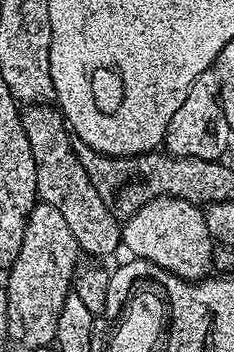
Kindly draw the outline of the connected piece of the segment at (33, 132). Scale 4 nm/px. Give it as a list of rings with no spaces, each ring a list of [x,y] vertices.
[[[25,105],[21,109],[21,126],[23,131],[27,131],[27,143],[31,143],[31,155],[35,155],[35,175],[37,176],[37,196],[42,202],[59,210],[59,215],[63,215],[63,220],[67,223],[71,235],[75,239],[78,250],[82,254],[90,253],[90,258],[109,257],[116,249],[122,248],[121,226],[122,222],[107,207],[103,207],[103,199],[99,199],[99,194],[95,192],[95,187],[91,187],[91,179],[87,179],[87,171],[83,171],[83,163],[73,150],[74,138],[65,124],[64,117],[56,108],[48,105]]]

